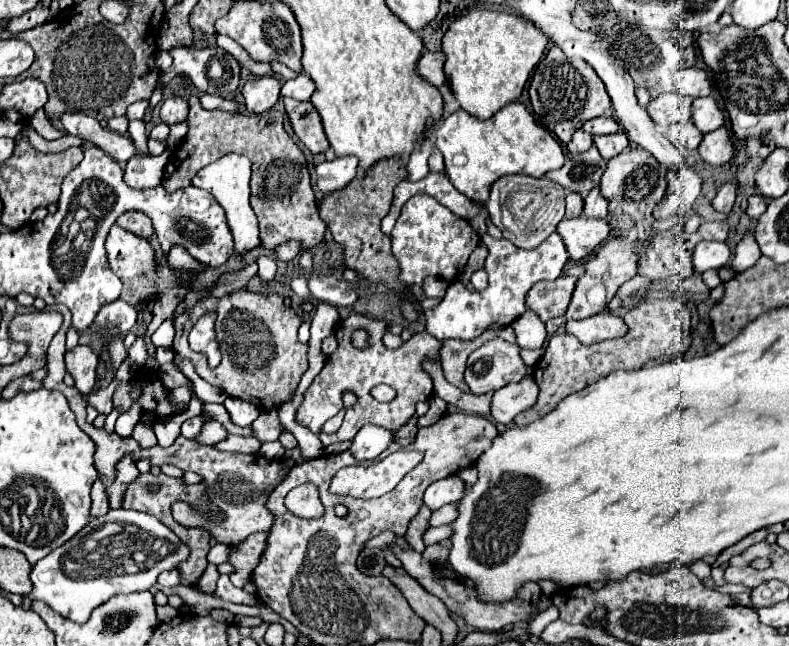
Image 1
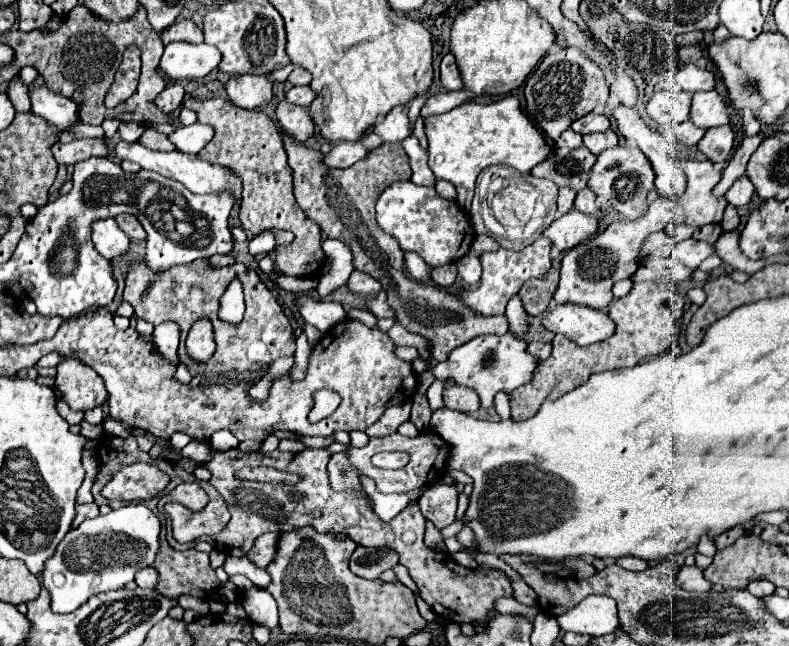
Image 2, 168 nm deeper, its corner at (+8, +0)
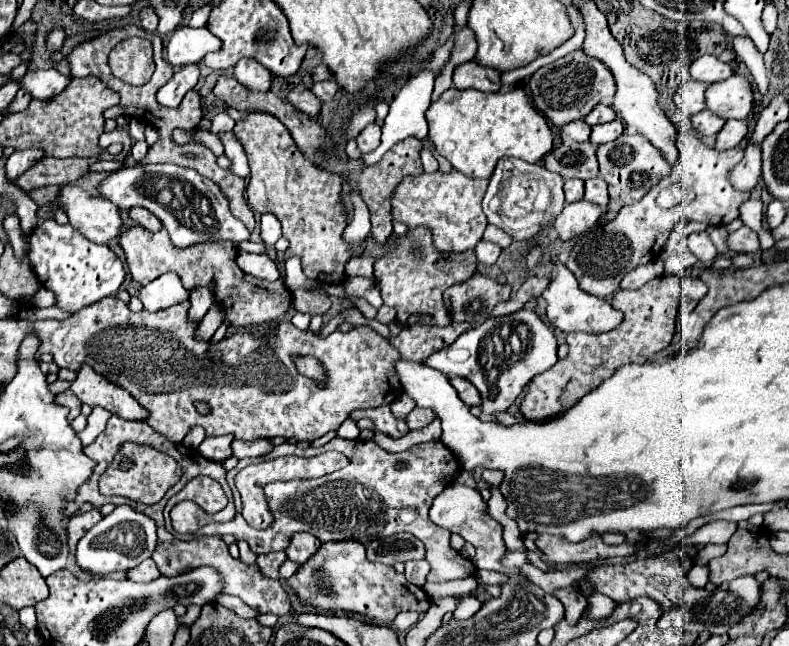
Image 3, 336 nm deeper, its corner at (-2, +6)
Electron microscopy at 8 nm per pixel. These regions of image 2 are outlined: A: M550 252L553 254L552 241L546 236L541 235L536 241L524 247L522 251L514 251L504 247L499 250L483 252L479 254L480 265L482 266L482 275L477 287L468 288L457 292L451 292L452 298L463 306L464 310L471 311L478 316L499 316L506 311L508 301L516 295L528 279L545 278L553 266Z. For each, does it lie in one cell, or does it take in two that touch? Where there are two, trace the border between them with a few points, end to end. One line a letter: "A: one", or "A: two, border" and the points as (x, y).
A: one

